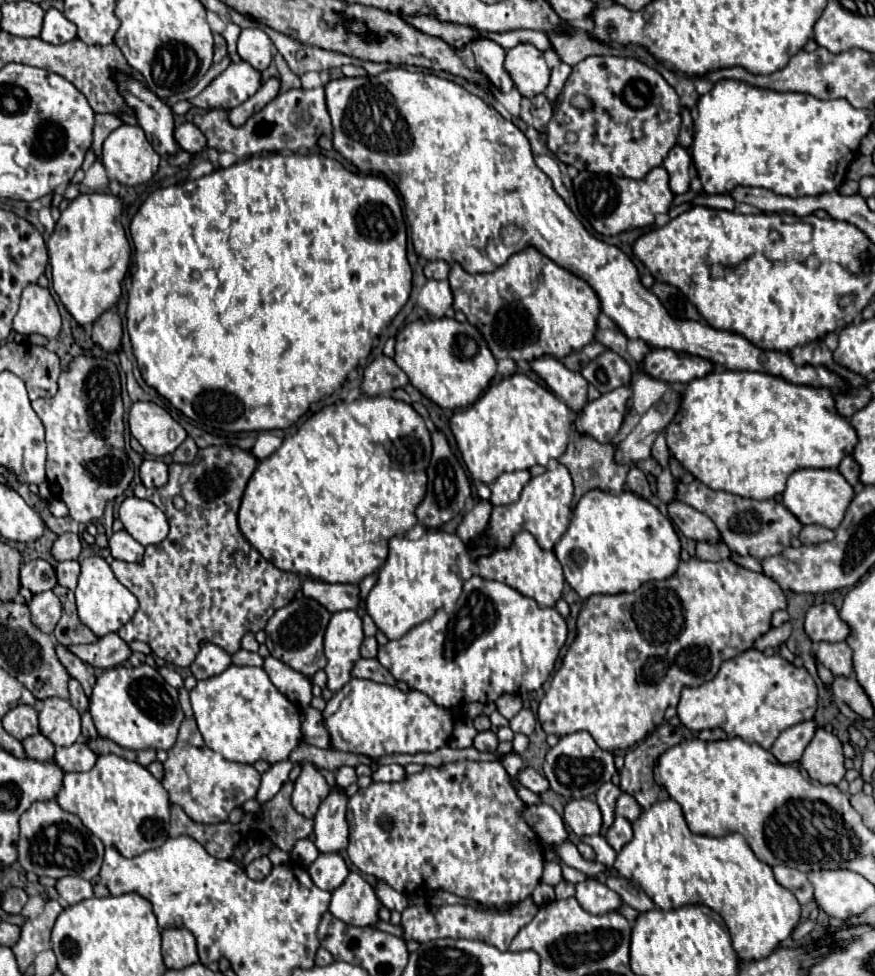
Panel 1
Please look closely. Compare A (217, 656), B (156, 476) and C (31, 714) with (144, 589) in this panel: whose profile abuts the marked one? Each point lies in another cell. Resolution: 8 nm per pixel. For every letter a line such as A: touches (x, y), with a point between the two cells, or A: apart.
A: touches (212, 643)
B: touches (168, 474)
C: apart

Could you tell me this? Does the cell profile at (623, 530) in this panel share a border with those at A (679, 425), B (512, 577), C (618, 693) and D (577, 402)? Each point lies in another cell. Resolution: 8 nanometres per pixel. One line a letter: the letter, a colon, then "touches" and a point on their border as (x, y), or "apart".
A: apart
B: touches (560, 563)
C: touches (638, 588)
D: apart

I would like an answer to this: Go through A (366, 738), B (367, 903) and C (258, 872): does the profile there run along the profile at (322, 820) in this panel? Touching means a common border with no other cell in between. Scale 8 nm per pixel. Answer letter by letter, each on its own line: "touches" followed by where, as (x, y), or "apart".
A: apart
B: apart
C: apart

